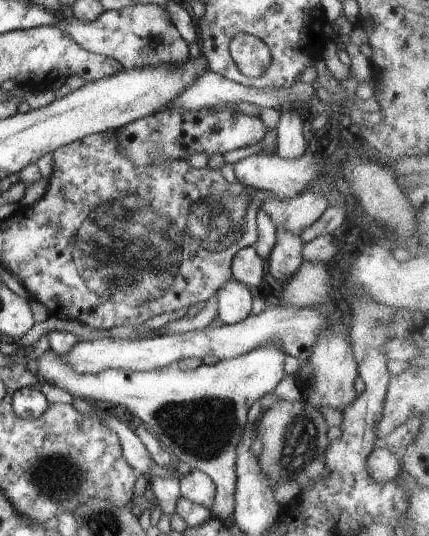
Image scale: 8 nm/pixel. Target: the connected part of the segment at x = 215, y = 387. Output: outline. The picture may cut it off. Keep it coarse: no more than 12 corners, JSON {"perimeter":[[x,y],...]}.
{"perimeter":[[264,344],[183,371],[33,365],[74,399],[124,406],[232,520],[250,407],[285,377]]}

